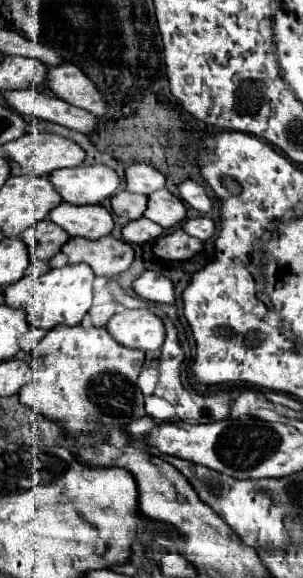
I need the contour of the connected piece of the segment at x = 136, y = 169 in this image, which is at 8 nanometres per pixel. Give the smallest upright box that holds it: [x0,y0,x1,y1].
[125,162,167,194]

